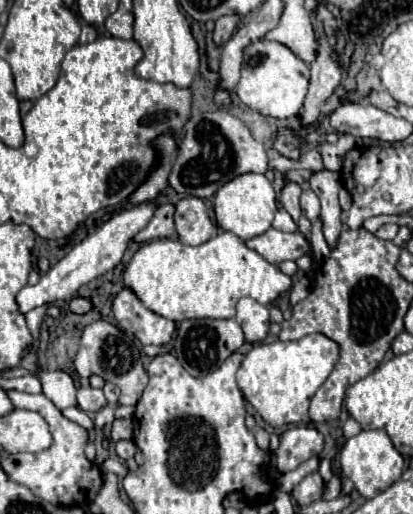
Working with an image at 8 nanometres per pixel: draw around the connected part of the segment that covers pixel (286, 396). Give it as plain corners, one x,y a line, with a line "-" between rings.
322,333
306,335
300,341
274,341
254,345
238,369
238,387
244,399
262,415
262,419
278,429
282,425
310,425
308,405
312,395
330,377
340,359
340,345

